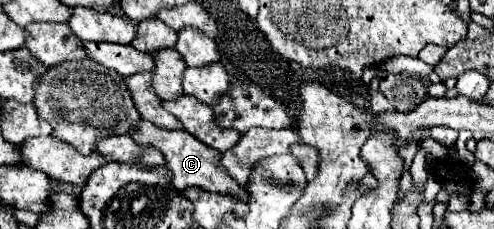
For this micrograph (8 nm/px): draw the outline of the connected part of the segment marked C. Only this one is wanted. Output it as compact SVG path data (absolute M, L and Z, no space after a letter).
M139 119L139 125L135 125L135 129L131 129L131 139L141 145L143 149L147 147L155 147L157 151L161 151L161 155L167 161L167 169L171 171L171 185L175 185L175 189L183 191L185 187L201 187L207 191L219 191L219 193L229 193L235 195L243 201L247 201L247 193L239 187L237 181L233 181L225 169L219 165L219 157L221 153L217 149L207 147L205 143L201 143L199 139L195 139L193 135L177 129L177 131L169 131L157 125L151 125L145 119Z

